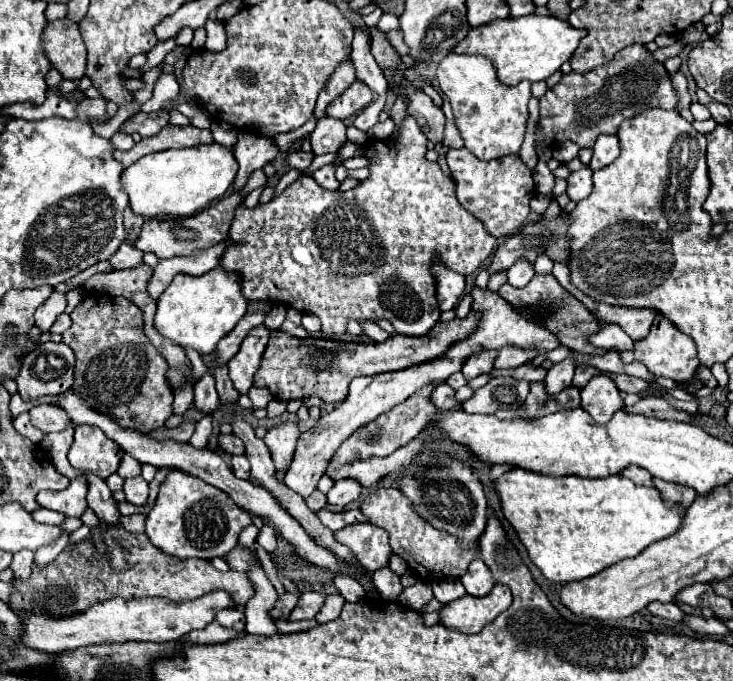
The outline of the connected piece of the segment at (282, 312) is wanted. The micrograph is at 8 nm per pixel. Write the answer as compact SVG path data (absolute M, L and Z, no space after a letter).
M274 306L266 315L263 324L271 331L278 330L286 319L286 312L287 309L284 306Z

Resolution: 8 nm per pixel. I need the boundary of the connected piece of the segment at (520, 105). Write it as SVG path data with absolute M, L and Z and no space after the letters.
M447 54L437 66L437 82L453 106L453 116L467 150L479 160L493 160L519 152L529 118L527 102L531 96L531 82L503 86L489 58L469 54Z

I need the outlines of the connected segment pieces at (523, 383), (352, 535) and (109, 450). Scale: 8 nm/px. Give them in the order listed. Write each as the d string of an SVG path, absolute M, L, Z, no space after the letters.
M491 378L483 388L463 402L463 410L469 414L493 414L495 410L519 410L529 394L527 380L515 378Z
M361 522L361 524L345 526L345 530L337 530L335 536L337 536L337 542L349 546L349 550L357 554L357 560L369 572L375 572L387 566L391 558L389 534L385 534L385 530L381 530L375 524Z
M81 424L75 426L75 440L69 448L69 462L75 470L97 474L99 478L107 478L113 474L121 462L121 448L105 436L105 432L97 426Z

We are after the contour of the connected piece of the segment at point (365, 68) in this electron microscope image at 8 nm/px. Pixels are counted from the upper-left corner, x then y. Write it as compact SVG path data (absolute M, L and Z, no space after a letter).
M355 30L351 60L357 70L357 80L365 82L377 94L387 94L387 80L369 52L369 38L363 30Z

